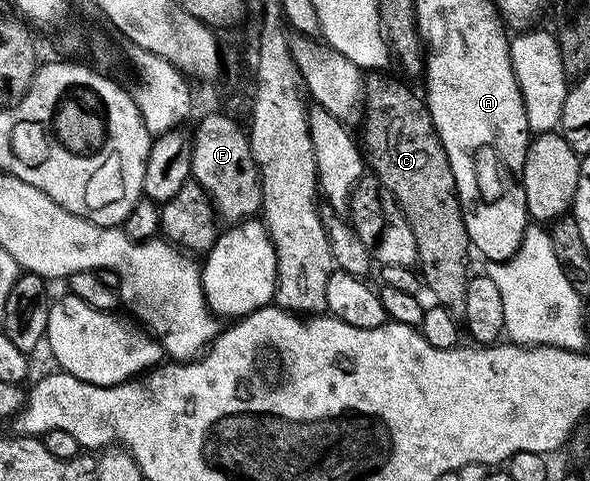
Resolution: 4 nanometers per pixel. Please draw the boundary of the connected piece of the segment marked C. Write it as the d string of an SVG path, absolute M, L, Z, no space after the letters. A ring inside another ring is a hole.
M373 72L365 78L363 146L368 157L373 157L372 173L390 195L397 197L400 213L415 232L424 285L440 305L461 316L465 312L471 277L471 247L461 215L461 201L457 199L455 176L424 97L383 75Z

